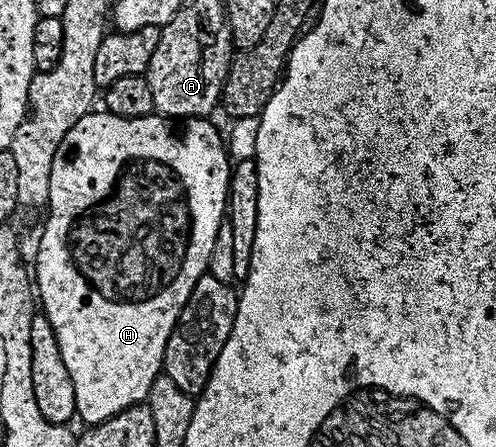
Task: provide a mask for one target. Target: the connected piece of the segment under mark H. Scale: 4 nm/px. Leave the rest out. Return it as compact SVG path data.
M93 110L87 112L82 118L78 118L78 122L74 122L74 126L66 134L66 138L62 138L62 142L54 154L54 166L50 166L50 194L48 195L48 203L46 205L48 221L45 222L44 233L40 236L40 249L36 252L34 288L38 293L39 307L40 304L44 307L41 308L43 315L48 317L50 326L58 338L58 346L62 350L62 362L66 362L66 370L70 370L70 378L74 382L74 394L78 401L78 416L79 419L82 418L85 420L85 425L91 426L94 424L101 424L104 420L109 420L114 414L126 410L131 404L142 404L147 401L148 395L150 394L150 386L154 386L157 376L161 375L162 372L166 342L170 338L170 334L174 330L174 326L178 322L178 318L182 314L182 310L186 306L186 302L190 298L190 294L194 290L198 278L202 278L207 273L210 254L214 254L214 238L218 238L218 230L226 223L226 213L228 211L228 183L230 182L230 174L232 173L233 165L233 161L228 155L225 137L222 135L221 129L219 132L219 130L211 124L212 122L213 121L208 118L184 118L179 122L173 122L171 119L165 118L159 114L143 116L142 118L122 118L121 116L110 114L106 110Z

